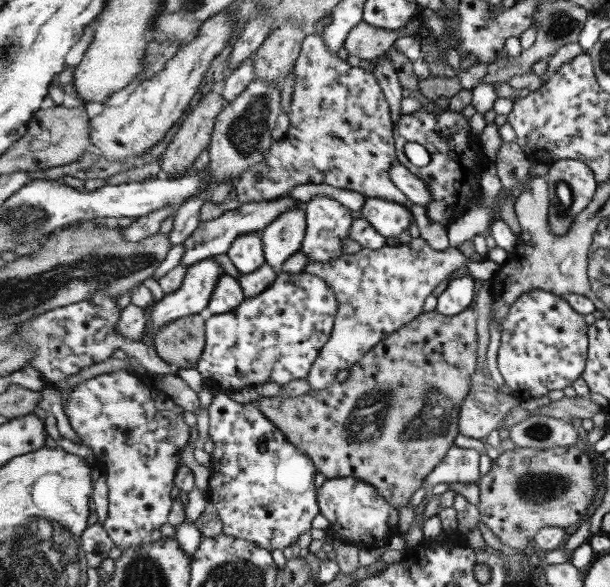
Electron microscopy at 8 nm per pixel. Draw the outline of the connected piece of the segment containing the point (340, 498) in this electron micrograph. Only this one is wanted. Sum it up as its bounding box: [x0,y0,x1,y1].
[319,477,401,547]

